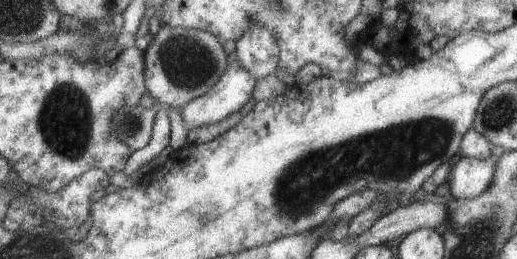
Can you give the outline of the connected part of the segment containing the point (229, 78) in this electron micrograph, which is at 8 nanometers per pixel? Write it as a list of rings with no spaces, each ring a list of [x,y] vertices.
[[[235,60],[227,65],[219,81],[212,85],[209,91],[188,101],[182,108],[178,109],[179,115],[184,122],[183,125],[187,130],[193,127],[201,127],[201,125],[211,125],[211,123],[217,123],[217,121],[239,109],[246,109],[249,105],[250,95],[255,82],[254,77],[248,71],[245,71],[241,64]]]

